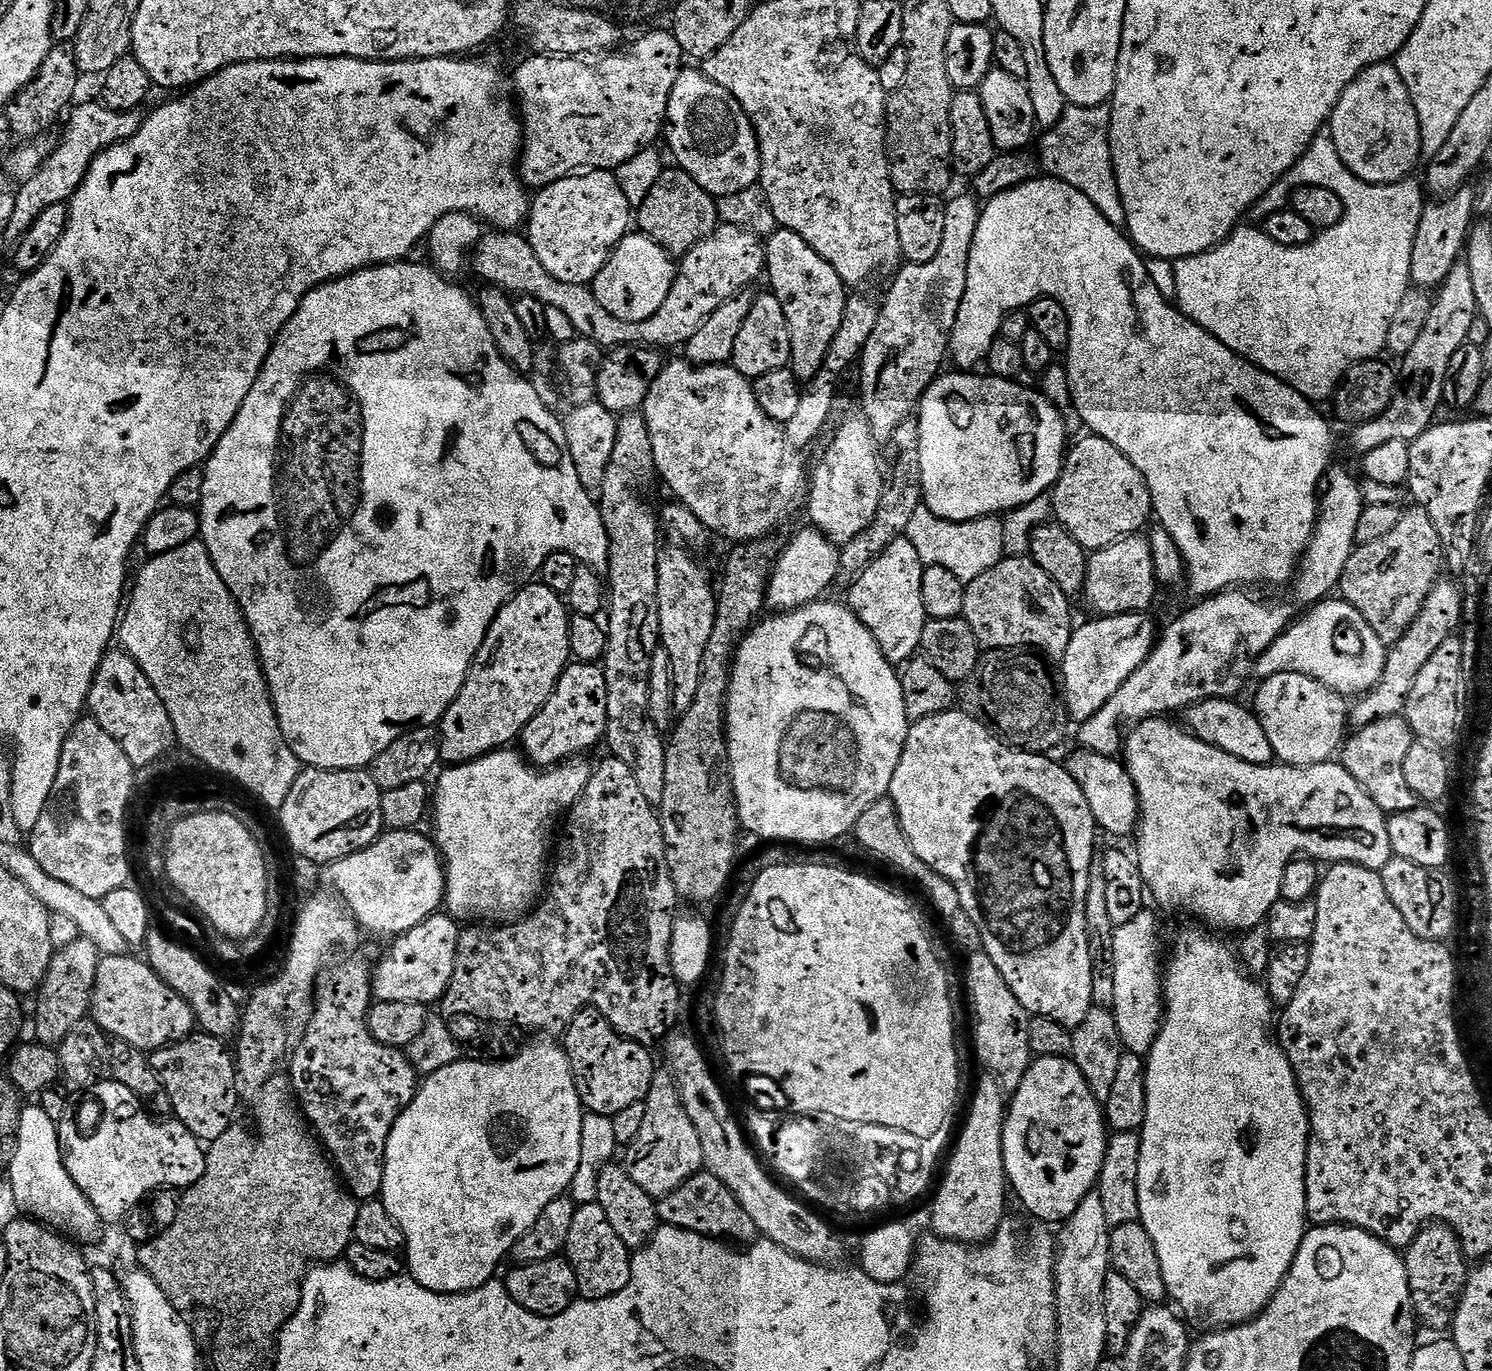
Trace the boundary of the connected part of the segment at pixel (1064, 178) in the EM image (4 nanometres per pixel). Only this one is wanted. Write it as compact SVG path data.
M1099 104L1093 108L1069 106L1057 122L1056 127L1045 131L1044 141L1040 144L1040 160L1049 177L1074 186L1102 214L1106 222L1115 228L1123 229L1126 210L1122 206L1122 194L1118 194L1118 182L1114 174L1114 162L1110 154L1110 126L1112 125L1111 107Z

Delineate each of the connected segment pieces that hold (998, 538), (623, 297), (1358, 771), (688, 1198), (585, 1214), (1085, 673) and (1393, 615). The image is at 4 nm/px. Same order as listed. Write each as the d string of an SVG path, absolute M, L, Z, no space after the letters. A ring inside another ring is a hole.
M921 506L914 510L914 518L910 518L906 539L914 542L914 550L918 550L918 558L922 558L925 566L942 566L942 570L950 570L954 578L967 582L986 574L986 570L1005 559L1004 524L1000 520L1003 519L991 515L966 522L950 522Z
M629 234L621 240L619 248L613 252L612 257L606 262L606 266L602 266L602 270L596 275L596 279L592 281L590 287L592 293L598 298L598 302L602 302L602 306L606 306L606 310L610 310L610 314L620 316L624 320L634 320L641 315L640 307L648 300L647 294L644 293L647 288L652 291L651 307L662 306L666 291L666 277L673 271L673 268L673 261L666 258L662 246L658 246L643 234ZM635 252L645 252L648 257L643 260L640 256L632 256ZM635 272L645 272L649 276L649 280L644 276L632 276Z
M1403 715L1382 716L1378 720L1372 720L1369 724L1357 727L1356 733L1349 735L1342 745L1342 763L1346 770L1350 770L1350 774L1354 774L1354 778L1358 778L1358 782L1366 790L1366 794L1370 794L1370 798L1374 798L1374 802L1386 814L1393 812L1409 812L1418 807L1418 801L1414 790L1410 790L1410 786L1406 784L1406 754L1410 754L1410 746L1414 743L1412 728Z
M701 1170L689 1180L677 1183L676 1189L659 1201L658 1216L664 1224L675 1228L696 1232L700 1236L723 1238L728 1242L741 1240L744 1246L751 1245L758 1236L754 1218L746 1214L735 1194L707 1170Z
M600 1202L577 1207L574 1222L570 1222L566 1259L578 1278L578 1293L585 1300L610 1298L632 1280L630 1249L618 1238L614 1226L610 1226L610 1218L606 1218L604 1204Z
M1127 612L1121 616L1101 616L1092 618L1089 624L1084 624L1081 628L1079 625L1073 631L1070 646L1062 661L1062 667L1064 667L1062 692L1066 697L1068 715L1073 721L1083 722L1094 714L1098 714L1098 710L1102 710L1102 706L1106 706L1106 702L1114 698L1118 686L1122 686L1122 682L1126 682L1126 678L1130 678L1130 674L1134 674L1134 670L1138 670L1142 662L1146 662L1158 639L1158 628L1156 632L1150 617L1151 615L1142 612Z
M1412 506L1401 515L1398 526L1394 526L1390 534L1359 545L1343 561L1338 577L1339 595L1370 622L1374 634L1382 638L1384 645L1394 646L1419 618L1426 598L1441 579L1440 567L1443 569L1445 564L1444 544L1434 522L1430 522L1430 514L1422 507Z

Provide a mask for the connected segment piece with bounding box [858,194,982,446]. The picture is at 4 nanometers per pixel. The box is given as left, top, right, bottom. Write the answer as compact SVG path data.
M975 195L956 196L951 201L950 199L945 203L944 213L946 214L946 230L942 234L942 246L938 250L938 254L934 254L934 258L930 258L930 262L925 264L910 264L905 263L903 267L895 273L896 281L892 284L892 289L888 292L888 297L885 298L884 304L879 305L880 317L874 326L874 334L870 334L870 342L866 342L864 352L860 355L858 361L858 369L860 368L860 404L862 407L862 415L868 419L868 425L872 431L872 437L876 439L877 445L883 446L887 444L890 434L894 434L894 430L898 430L898 426L902 426L902 422L909 419L917 411L919 402L924 396L924 392L932 384L932 381L937 376L941 375L940 368L946 364L946 357L950 352L950 337L952 334L952 327L958 318L958 310L962 298L966 294L966 274L968 273L968 263L970 262L970 246L974 246L974 230L978 230L978 222L980 221L980 213L982 211L982 204Z

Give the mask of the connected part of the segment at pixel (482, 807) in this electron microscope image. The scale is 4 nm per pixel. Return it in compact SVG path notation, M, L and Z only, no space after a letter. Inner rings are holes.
M501 750L491 752L477 760L471 760L465 764L445 767L439 773L440 781L434 784L434 816L436 812L436 836L434 843L440 850L444 862L444 904L447 915L457 922L467 922L472 926L503 926L514 924L517 920L523 920L540 903L546 892L546 881L550 876L550 856L548 860L548 843L552 840L552 831L556 828L556 819L563 817L578 802L580 795L586 790L586 782L590 782L593 765L587 764L587 759L573 758L565 760L563 764L557 764L551 768L541 770L533 766L519 751Z

